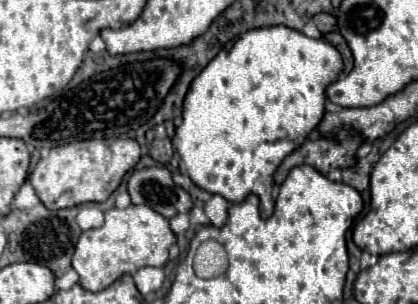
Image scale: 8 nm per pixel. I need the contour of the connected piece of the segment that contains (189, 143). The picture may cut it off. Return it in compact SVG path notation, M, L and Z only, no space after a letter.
M276 25L270 29L252 29L246 31L242 37L238 37L234 43L226 45L208 65L206 69L194 79L190 93L184 99L184 121L182 125L176 129L176 135L172 139L180 159L186 165L186 171L190 175L190 179L204 191L208 193L218 193L222 197L226 197L230 203L240 203L246 195L256 193L260 197L260 215L266 219L270 217L270 213L274 211L274 199L272 199L272 187L274 187L274 171L278 169L278 165L282 163L282 159L286 155L290 155L294 149L298 149L298 145L302 145L302 141L306 141L306 137L318 127L318 123L324 117L324 103L326 103L326 87L336 81L338 73L342 71L342 55L338 53L338 49L334 45L330 45L326 39L310 39L304 33L296 31L296 29L286 29L284 25Z

